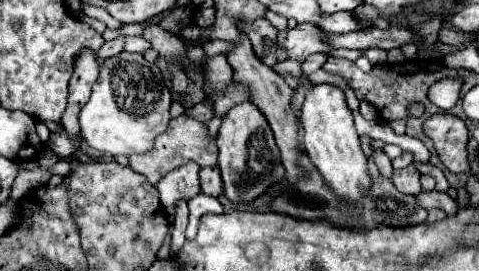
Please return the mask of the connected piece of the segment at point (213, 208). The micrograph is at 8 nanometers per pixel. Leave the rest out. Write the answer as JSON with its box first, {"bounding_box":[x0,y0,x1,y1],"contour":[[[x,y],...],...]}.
{"bounding_box":[185,194,223,240],"contour":[[[199,194],[195,200],[189,200],[189,226],[185,230],[187,238],[191,240],[197,234],[197,226],[199,226],[201,216],[221,214],[221,212],[223,212],[223,206],[221,206],[221,202],[217,198],[209,198],[205,194]]]}

